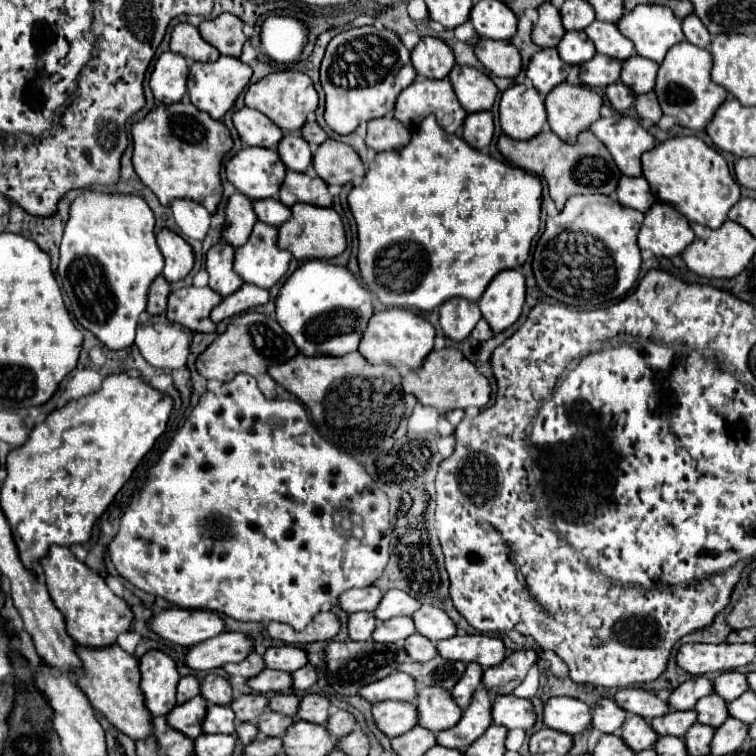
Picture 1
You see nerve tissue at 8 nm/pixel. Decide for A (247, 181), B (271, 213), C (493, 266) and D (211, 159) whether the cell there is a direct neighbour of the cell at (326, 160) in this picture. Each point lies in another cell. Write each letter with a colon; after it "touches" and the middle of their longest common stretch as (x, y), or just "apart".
A: apart
B: apart
C: touches (364, 174)
D: apart

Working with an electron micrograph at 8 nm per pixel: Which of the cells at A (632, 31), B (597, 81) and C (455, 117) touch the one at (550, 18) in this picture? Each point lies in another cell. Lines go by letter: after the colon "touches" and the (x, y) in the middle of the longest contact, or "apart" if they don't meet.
A: apart
B: apart
C: apart

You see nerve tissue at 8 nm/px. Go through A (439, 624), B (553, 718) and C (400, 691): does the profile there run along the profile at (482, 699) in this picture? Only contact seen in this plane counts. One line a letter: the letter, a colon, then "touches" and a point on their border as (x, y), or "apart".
A: apart
B: apart
C: apart

